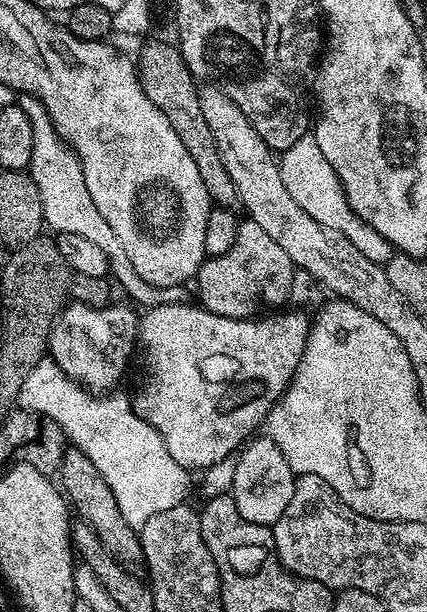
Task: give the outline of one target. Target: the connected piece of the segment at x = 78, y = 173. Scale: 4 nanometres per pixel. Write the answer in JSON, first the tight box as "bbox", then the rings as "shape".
{"bbox":[16,95,192,309],"shape":[[[19,95],[16,102],[28,114],[28,122],[32,122],[32,158],[28,169],[32,182],[36,182],[36,190],[40,190],[40,206],[44,206],[44,224],[51,233],[77,234],[104,250],[110,267],[109,275],[118,279],[118,284],[135,300],[135,305],[143,304],[143,309],[159,308],[165,304],[189,304],[192,292],[186,284],[176,286],[152,286],[136,274],[124,246],[120,246],[120,238],[100,218],[100,210],[92,203],[88,194],[88,186],[84,186],[84,170],[78,161],[78,155],[60,138],[60,134],[52,126],[48,118],[48,110],[34,96]]]}

